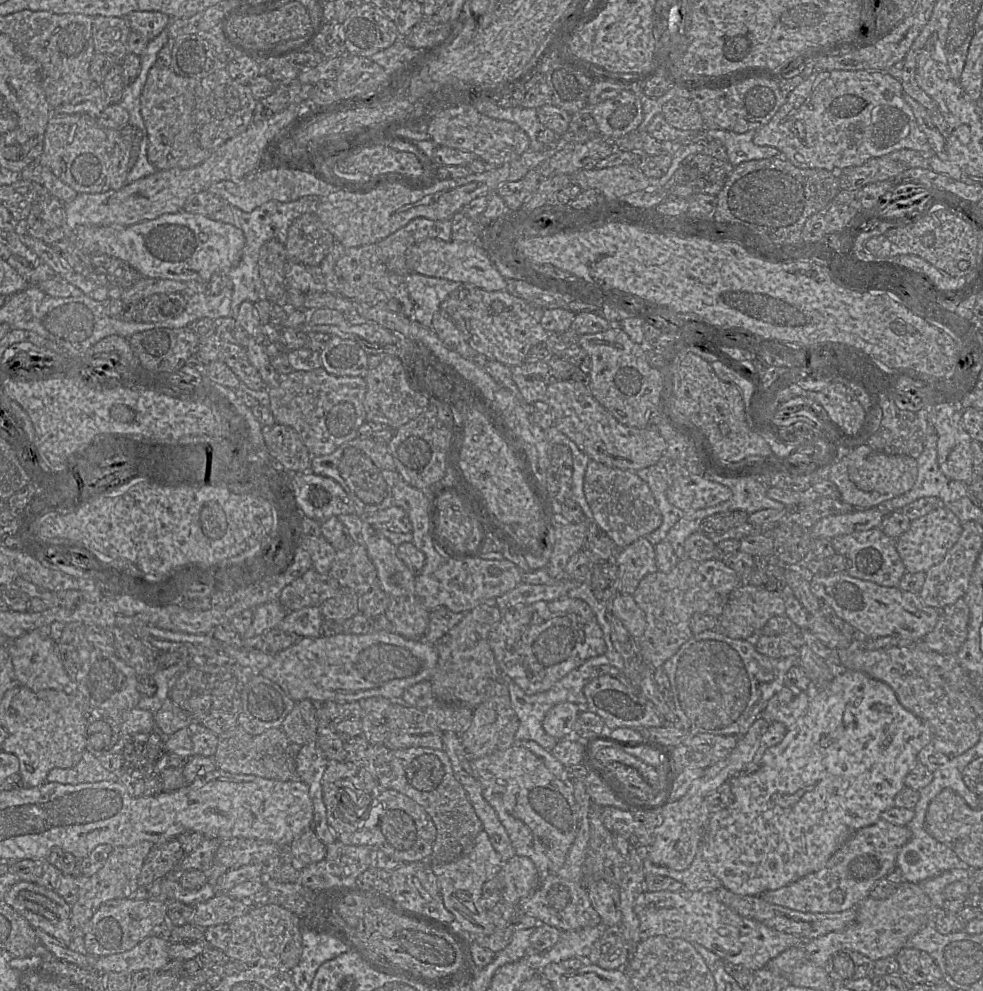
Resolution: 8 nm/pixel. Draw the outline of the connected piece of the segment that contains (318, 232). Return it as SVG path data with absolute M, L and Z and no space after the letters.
M315 213L302 214L288 230L285 248L290 262L317 266L332 251L334 236Z

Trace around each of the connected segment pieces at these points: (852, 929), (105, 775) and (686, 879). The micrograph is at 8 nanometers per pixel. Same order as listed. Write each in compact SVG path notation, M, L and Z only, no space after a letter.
M903 881L888 898L877 900L871 896L856 907L855 921L847 928L830 932L818 938L804 941L804 958L819 967L825 967L828 959L837 951L857 951L874 962L895 956L907 941L921 929L932 923L933 905L919 884Z
M87 750L84 752L81 761L75 767L54 768L46 777L46 782L70 785L100 781L119 782L119 774L106 770L101 765L100 760Z
M701 846L697 850L691 865L684 871L676 871L664 866L655 865L645 855L643 855L643 866L646 875L672 878L682 883L685 890L689 892L718 890L723 887L720 879L711 873L703 857Z

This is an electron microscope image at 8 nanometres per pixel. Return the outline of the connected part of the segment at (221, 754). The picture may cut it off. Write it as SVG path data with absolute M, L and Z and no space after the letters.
M237 724L218 735L213 760L216 768L225 772L287 781L296 778L295 749L281 727L267 729L259 735L251 735Z

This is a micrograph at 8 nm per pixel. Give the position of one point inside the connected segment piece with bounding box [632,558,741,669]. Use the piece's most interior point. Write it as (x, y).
(669, 600)

